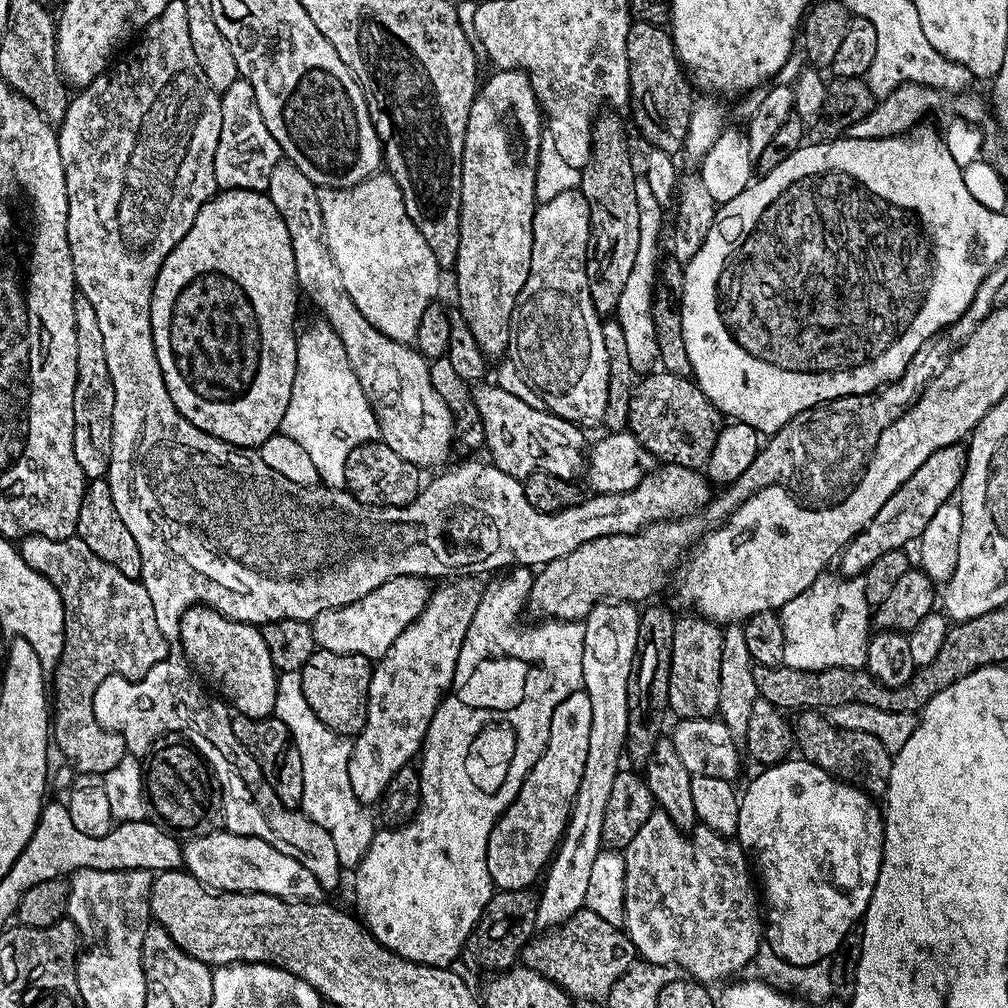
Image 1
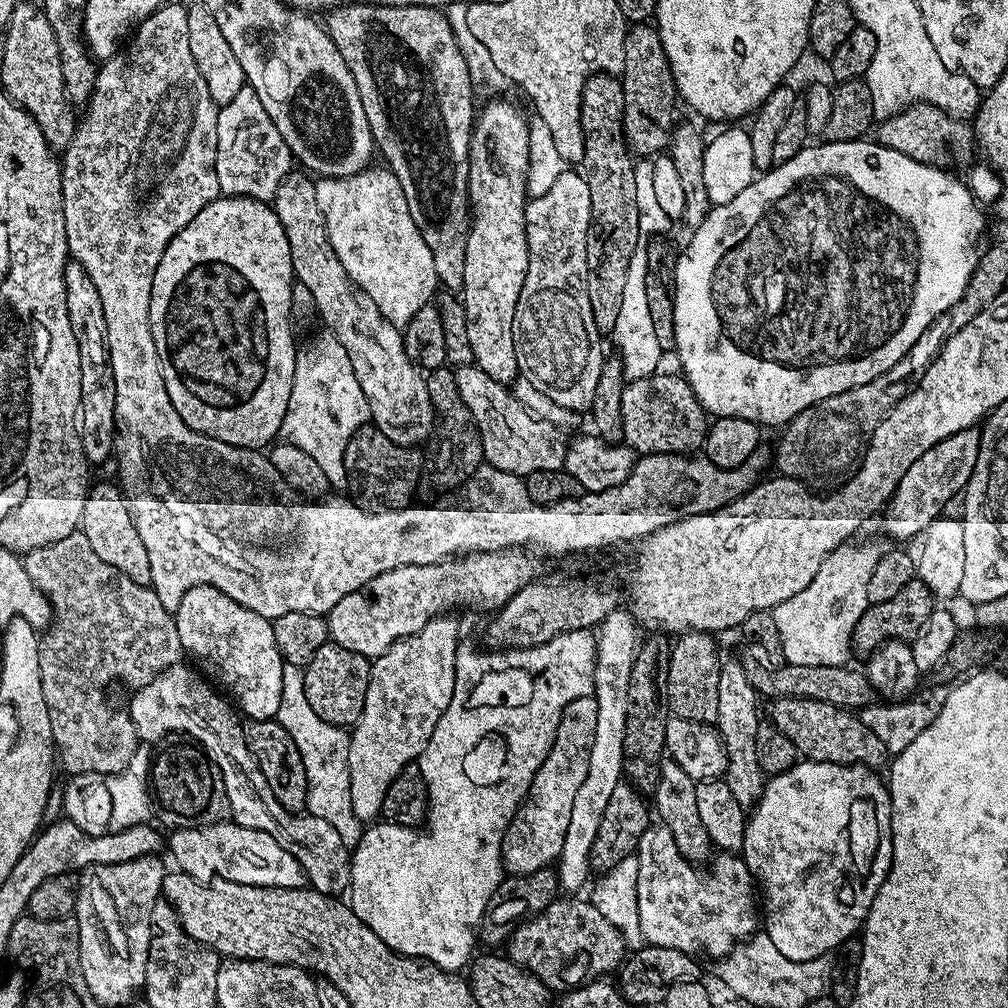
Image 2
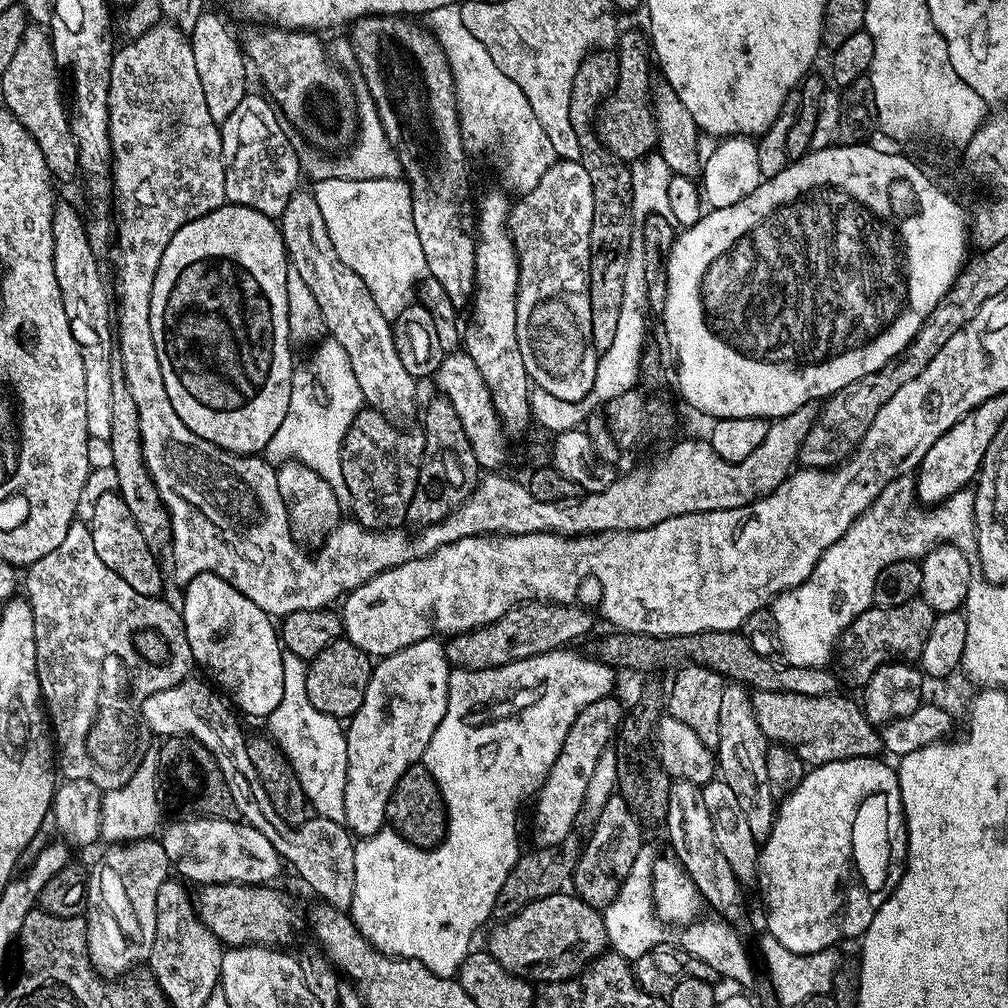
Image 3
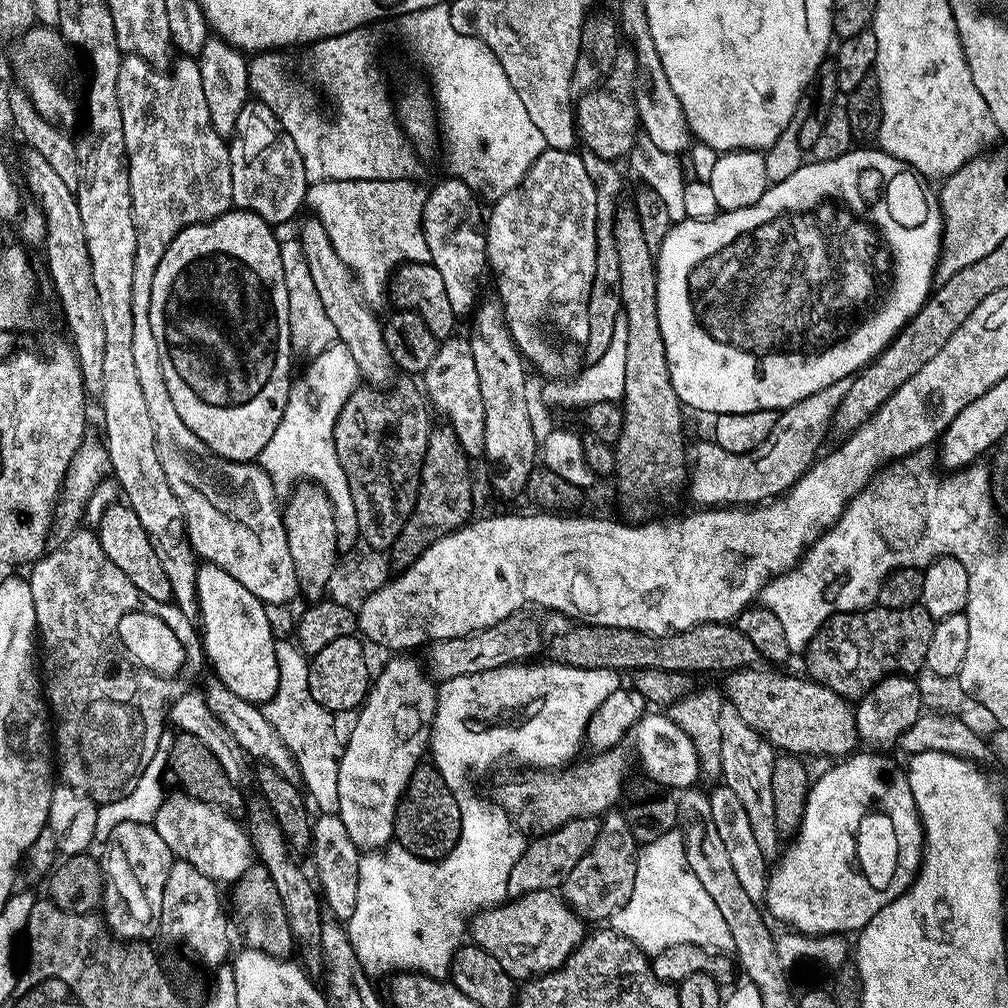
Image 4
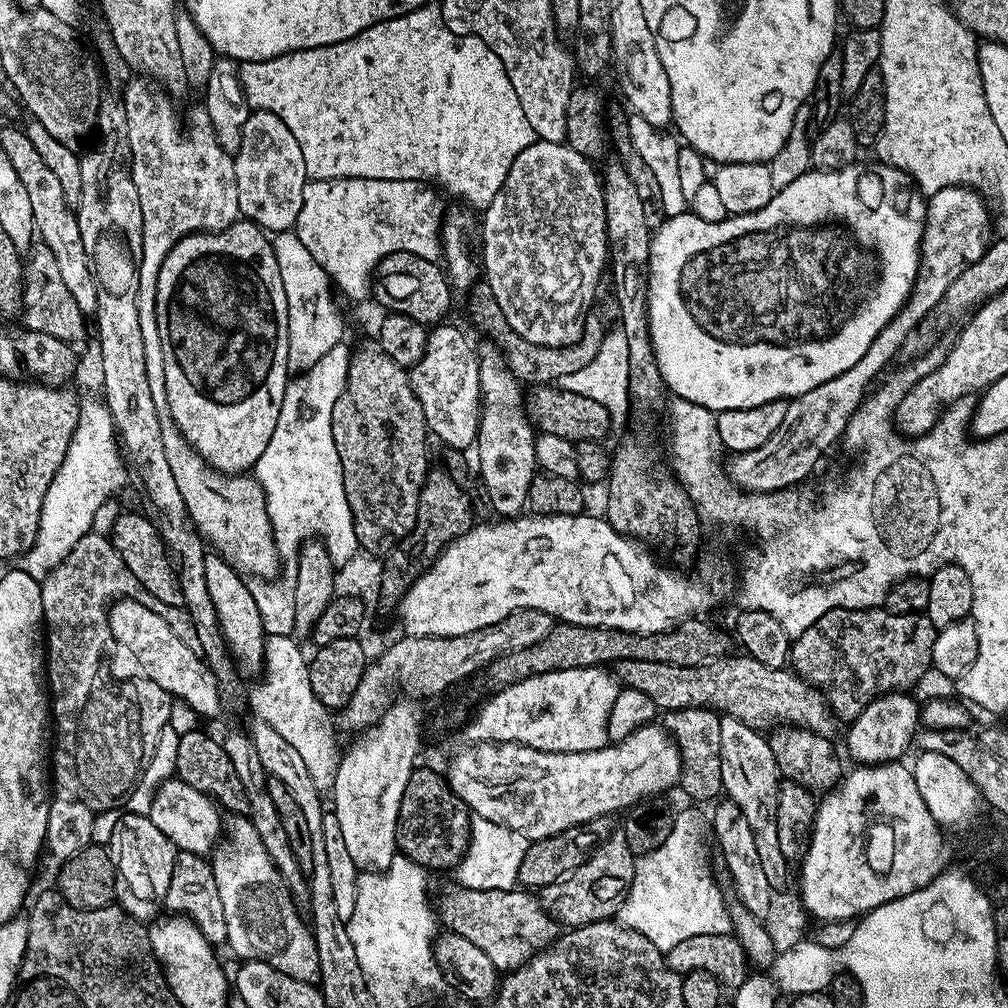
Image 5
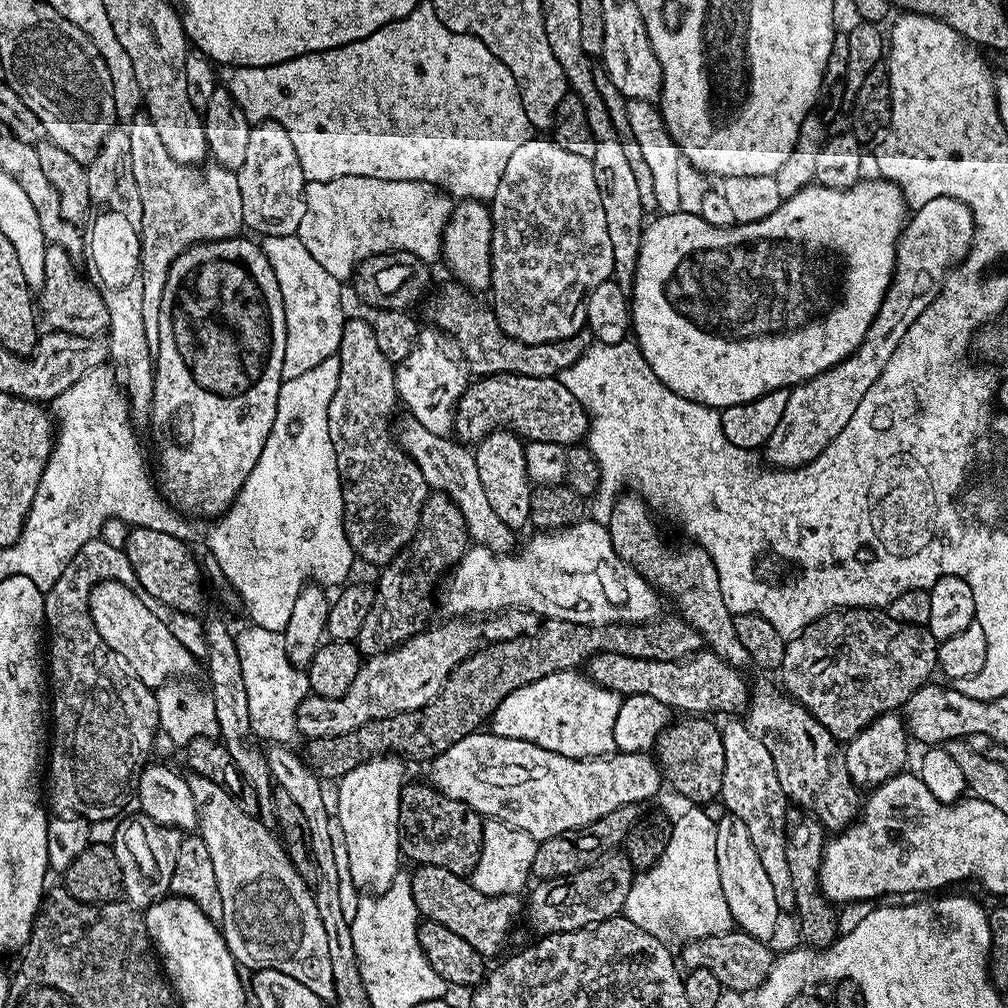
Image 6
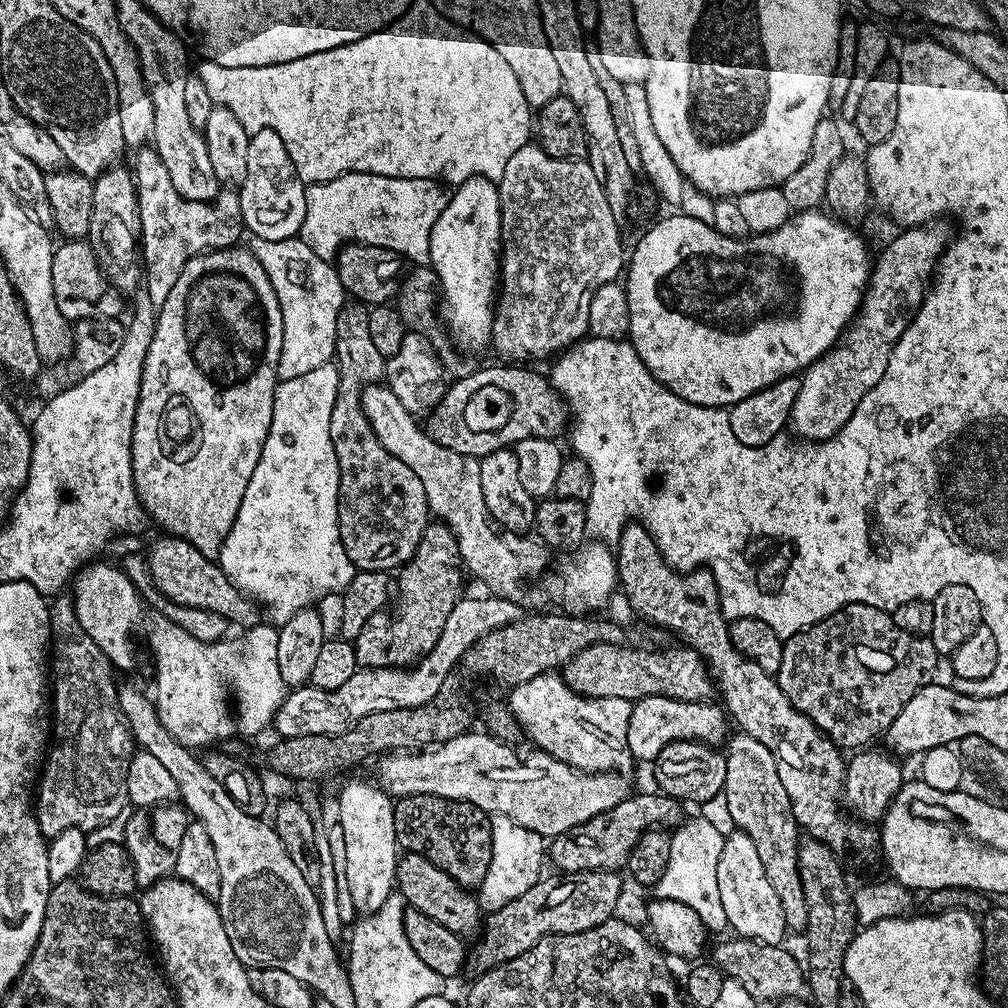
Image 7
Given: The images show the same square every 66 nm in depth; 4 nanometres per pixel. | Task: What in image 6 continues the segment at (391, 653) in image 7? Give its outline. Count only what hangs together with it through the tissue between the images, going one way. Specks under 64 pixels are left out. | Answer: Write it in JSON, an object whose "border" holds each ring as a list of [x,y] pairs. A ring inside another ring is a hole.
{"border":[[[433,491],[422,506],[420,525],[414,534],[414,538],[389,564],[383,565],[379,569],[380,581],[374,584],[372,605],[354,641],[361,657],[367,658],[377,656],[383,652],[391,652],[393,648],[398,648],[401,644],[405,644],[411,636],[417,636],[429,627],[430,621],[428,619],[432,616],[432,604],[434,608],[432,591],[435,588],[437,591],[442,577],[464,557],[464,553],[468,551],[469,547],[470,537],[466,530],[466,518],[462,518],[462,510],[458,510],[456,503],[446,494]]]}

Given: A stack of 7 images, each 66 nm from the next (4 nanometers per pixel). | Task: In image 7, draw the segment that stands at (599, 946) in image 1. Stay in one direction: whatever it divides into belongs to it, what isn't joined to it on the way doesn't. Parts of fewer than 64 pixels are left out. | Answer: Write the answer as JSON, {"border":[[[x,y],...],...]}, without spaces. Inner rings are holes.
{"border":[[[404,852],[397,859],[395,887],[404,897],[407,907],[422,910],[422,914],[426,914],[426,918],[434,918],[434,922],[442,922],[442,926],[446,926],[446,930],[465,934],[464,932],[472,931],[475,933],[481,927],[481,901],[469,889],[454,882],[454,878],[450,878],[450,874],[446,874],[446,870],[438,870],[438,866],[434,866],[434,862],[430,862],[430,858],[422,858],[422,854]]]}

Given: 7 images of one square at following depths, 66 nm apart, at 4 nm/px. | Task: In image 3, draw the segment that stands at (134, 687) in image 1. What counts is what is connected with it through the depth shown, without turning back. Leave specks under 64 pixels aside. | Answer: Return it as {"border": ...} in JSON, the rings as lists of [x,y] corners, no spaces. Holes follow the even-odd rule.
{"border":[[[188,678],[183,684],[176,684],[173,688],[158,690],[154,694],[150,694],[150,698],[146,698],[142,709],[142,719],[145,725],[153,733],[164,732],[163,734],[177,736],[196,736],[198,730],[195,726],[187,724],[180,717],[180,710],[188,712],[201,730],[206,732],[205,739],[210,743],[211,754],[218,763],[222,760],[230,762],[230,766],[238,774],[242,774],[242,778],[256,778],[254,762],[250,762],[250,754],[248,753],[246,732],[236,725],[237,713],[229,707],[225,697],[219,691],[213,690],[208,684],[207,686],[200,680]],[[275,815],[271,817],[271,822],[276,828],[273,841],[276,852],[294,866],[297,874],[320,895],[317,897],[335,908],[351,909],[356,849],[353,833],[344,824],[330,822],[321,816],[316,816],[314,822],[299,827],[282,824],[281,819]]]}

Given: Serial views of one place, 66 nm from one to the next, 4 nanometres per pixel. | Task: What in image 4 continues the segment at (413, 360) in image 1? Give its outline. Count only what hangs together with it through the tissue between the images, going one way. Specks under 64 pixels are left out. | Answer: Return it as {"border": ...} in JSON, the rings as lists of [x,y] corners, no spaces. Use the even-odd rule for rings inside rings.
{"border":[[[309,218],[301,226],[298,239],[302,246],[302,254],[306,258],[306,266],[310,266],[310,278],[314,278],[314,286],[317,287],[318,295],[322,298],[322,306],[326,306],[326,314],[330,317],[330,322],[334,322],[337,341],[344,343],[350,350],[351,357],[357,363],[360,375],[365,381],[380,382],[376,380],[388,379],[391,381],[394,365],[386,350],[381,317],[376,317],[372,313],[375,311],[364,303],[356,277],[352,275],[346,262],[342,262],[342,258],[338,258],[322,222],[315,218]]]}

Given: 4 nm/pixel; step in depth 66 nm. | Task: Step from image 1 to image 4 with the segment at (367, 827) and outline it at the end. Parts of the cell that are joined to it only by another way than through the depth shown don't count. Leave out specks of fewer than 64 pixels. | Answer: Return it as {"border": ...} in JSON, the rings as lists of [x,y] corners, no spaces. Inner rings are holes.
{"border":[[[287,639],[276,640],[278,688],[277,692],[263,705],[266,718],[274,730],[295,753],[296,765],[300,771],[299,783],[313,805],[317,804],[324,814],[339,813],[338,806],[338,766],[342,740],[336,737],[336,724],[333,713],[325,710],[310,694],[310,663],[295,643]],[[288,643],[288,644],[287,644]],[[300,748],[300,752],[299,752]],[[313,800],[313,801],[312,801]]]}

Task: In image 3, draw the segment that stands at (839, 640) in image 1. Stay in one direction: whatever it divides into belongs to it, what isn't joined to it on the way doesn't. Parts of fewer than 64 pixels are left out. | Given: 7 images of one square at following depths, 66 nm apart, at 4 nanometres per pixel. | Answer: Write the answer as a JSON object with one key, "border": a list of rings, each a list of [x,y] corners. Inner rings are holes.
{"border":[[[898,479],[888,484],[886,490],[882,490],[882,494],[873,504],[854,521],[850,530],[846,530],[846,534],[842,534],[842,538],[838,538],[834,546],[826,549],[814,566],[810,578],[806,578],[806,582],[802,582],[797,588],[791,588],[789,592],[784,592],[772,601],[770,610],[774,614],[783,659],[794,666],[825,667],[829,663],[827,660],[833,659],[834,645],[839,641],[840,633],[854,622],[854,618],[858,618],[858,614],[862,614],[870,607],[875,579],[884,567],[899,560],[919,561],[930,549],[937,548],[939,544],[954,544],[957,548],[971,549],[976,535],[975,497],[975,491],[961,490],[941,504],[925,510],[914,503],[914,484],[911,479]]]}

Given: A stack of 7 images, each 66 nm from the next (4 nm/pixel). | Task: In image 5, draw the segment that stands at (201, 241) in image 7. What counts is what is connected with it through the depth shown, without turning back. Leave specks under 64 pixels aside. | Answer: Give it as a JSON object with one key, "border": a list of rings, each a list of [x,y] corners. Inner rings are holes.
{"border":[[[129,79],[123,88],[122,103],[132,151],[132,177],[134,186],[138,186],[138,202],[142,206],[142,258],[136,299],[138,326],[142,326],[142,354],[146,358],[150,394],[154,394],[157,410],[164,410],[168,407],[168,399],[156,313],[158,270],[162,270],[166,254],[170,254],[182,238],[195,232],[221,232],[241,219],[236,161],[233,153],[218,146],[214,128],[210,126],[210,114],[206,114],[203,106],[196,106],[188,116],[188,125],[183,128],[172,105],[175,103],[147,79]]]}

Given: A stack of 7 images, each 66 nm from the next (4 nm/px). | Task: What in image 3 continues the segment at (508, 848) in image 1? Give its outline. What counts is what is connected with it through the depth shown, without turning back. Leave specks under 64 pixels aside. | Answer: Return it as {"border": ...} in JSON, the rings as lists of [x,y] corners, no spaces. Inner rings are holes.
{"border":[[[606,695],[598,702],[590,702],[590,706],[583,708],[574,718],[570,732],[566,734],[566,742],[535,797],[537,845],[549,848],[573,835],[576,816],[578,820],[584,807],[588,775],[594,770],[599,756],[609,747],[622,719],[620,704],[612,699],[611,695]]]}

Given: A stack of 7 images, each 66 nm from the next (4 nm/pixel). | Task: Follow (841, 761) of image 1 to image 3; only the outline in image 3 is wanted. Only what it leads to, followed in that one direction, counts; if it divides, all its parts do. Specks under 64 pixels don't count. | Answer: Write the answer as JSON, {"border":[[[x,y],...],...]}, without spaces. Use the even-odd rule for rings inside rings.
{"border":[[[753,691],[752,712],[769,741],[792,748],[805,765],[815,766],[859,756],[879,757],[882,752],[877,725],[870,723],[863,707],[841,694],[811,696],[793,692]]]}

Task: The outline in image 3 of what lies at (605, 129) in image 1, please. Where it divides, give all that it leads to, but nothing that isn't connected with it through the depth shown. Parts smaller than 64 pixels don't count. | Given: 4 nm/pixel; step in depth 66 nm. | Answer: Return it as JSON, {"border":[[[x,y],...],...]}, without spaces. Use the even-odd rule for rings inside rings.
{"border":[[[612,50],[589,52],[574,74],[574,86],[570,90],[570,126],[578,134],[580,165],[590,174],[590,186],[594,190],[594,222],[590,226],[590,282],[588,297],[592,307],[592,347],[597,353],[610,350],[614,342],[618,318],[621,315],[623,282],[626,279],[628,248],[634,237],[632,225],[632,194],[634,183],[632,169],[619,160],[601,142],[594,123],[600,105],[616,90],[618,62]]]}

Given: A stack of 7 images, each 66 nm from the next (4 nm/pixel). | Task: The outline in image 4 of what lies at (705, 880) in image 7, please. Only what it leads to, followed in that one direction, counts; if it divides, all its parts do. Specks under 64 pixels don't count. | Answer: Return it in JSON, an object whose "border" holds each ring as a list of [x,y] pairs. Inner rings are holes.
{"border":[[[676,830],[662,834],[656,841],[643,845],[639,849],[634,874],[634,890],[630,890],[630,898],[611,916],[610,924],[620,935],[638,945],[649,958],[657,956],[660,951],[678,943],[698,944],[702,949],[710,950],[711,953],[727,956],[733,953],[734,936],[727,928],[727,923],[723,920],[718,906],[702,886],[702,882],[694,878],[694,870],[690,870],[686,862],[684,837]]]}

